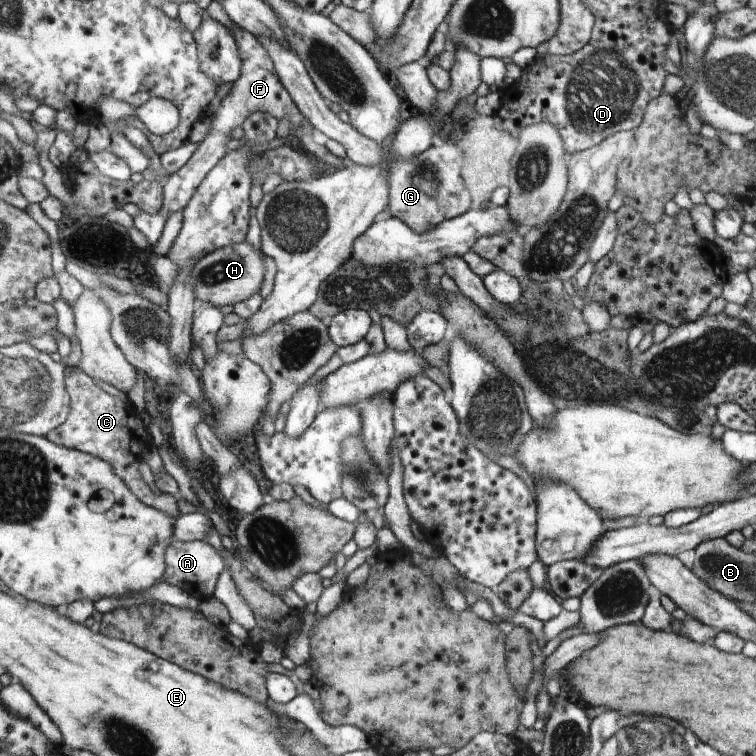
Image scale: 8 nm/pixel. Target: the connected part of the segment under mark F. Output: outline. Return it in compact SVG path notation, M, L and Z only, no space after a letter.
M239 27L239 30L235 30L233 33L239 49L241 50L241 58L243 58L243 72L241 72L240 78L234 83L230 93L221 101L222 105L216 112L215 118L212 117L212 127L210 133L205 140L200 143L199 148L193 157L179 172L169 176L166 184L164 185L164 200L163 200L163 212L166 212L166 216L170 216L177 211L184 211L189 202L193 200L193 196L197 194L197 190L201 188L201 184L205 181L205 178L217 167L217 164L221 161L221 158L227 156L230 152L227 150L227 144L231 142L233 138L233 130L237 127L242 127L243 122L257 110L263 110L263 112L271 112L275 114L277 112L277 118L281 120L291 120L293 126L296 128L296 134L299 134L299 126L306 124L308 119L305 114L299 110L297 104L293 101L291 94L287 92L287 88L283 86L279 76L277 75L274 62L269 56L269 52L265 50L265 46L257 40L251 32Z

